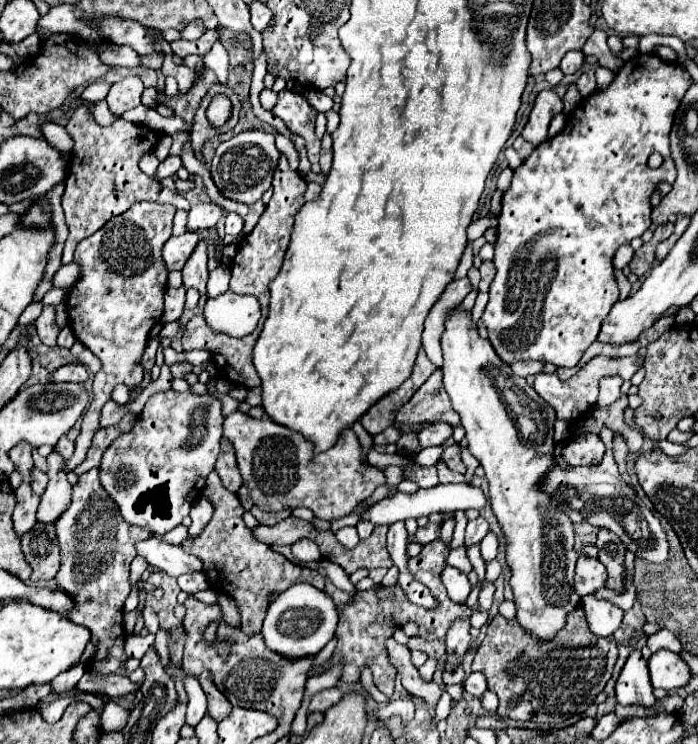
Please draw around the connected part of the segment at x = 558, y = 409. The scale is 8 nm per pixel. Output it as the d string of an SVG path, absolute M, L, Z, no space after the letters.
M631 355L631 357L593 357L589 363L585 363L573 377L569 377L567 381L561 381L555 373L537 373L535 375L535 391L555 409L557 419L563 419L567 423L579 419L583 413L589 411L589 407L593 407L597 403L597 395L599 395L599 381L603 377L611 377L611 375L623 375L625 381L631 379L631 375L637 371L637 367L641 365L641 357L639 355Z

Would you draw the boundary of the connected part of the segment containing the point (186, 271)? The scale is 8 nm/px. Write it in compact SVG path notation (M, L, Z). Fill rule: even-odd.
M203 241L197 245L193 257L189 257L189 261L181 271L183 271L183 287L185 289L193 287L201 293L201 297L207 297L205 285L207 285L209 271L207 271L207 247Z

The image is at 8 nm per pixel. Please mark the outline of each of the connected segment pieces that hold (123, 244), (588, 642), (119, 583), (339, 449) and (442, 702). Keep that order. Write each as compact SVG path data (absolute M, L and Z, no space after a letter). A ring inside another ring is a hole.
M137 203L129 211L107 221L97 233L79 241L73 263L79 265L79 279L67 293L69 327L75 337L89 347L101 361L101 371L93 377L93 401L83 417L75 453L67 459L67 471L85 461L93 433L99 427L101 407L111 399L117 383L137 387L143 379L141 357L151 329L161 321L167 273L161 249L171 237L175 215L173 205Z
M575 607L567 615L565 627L549 641L541 641L533 635L529 635L517 619L507 621L503 615L495 615L493 621L487 627L485 639L481 641L473 665L473 671L481 671L487 677L487 685L491 691L497 693L499 697L499 717L509 717L509 719L519 719L519 721L535 721L535 723L545 723L553 727L567 727L575 723L575 715L583 713L593 699L603 691L605 683L609 681L613 673L613 665L617 661L617 643L611 637L597 637L591 633L583 607Z
M91 469L83 475L79 475L79 481L73 485L73 493L71 493L71 503L69 507L61 513L61 517L57 519L57 537L59 537L59 545L61 545L61 569L57 573L57 587L65 589L67 593L71 593L77 601L77 609L73 609L67 617L75 623L81 623L85 627L91 629L91 639L97 641L97 651L91 659L89 669L99 671L103 675L107 673L123 673L121 671L121 663L127 659L125 651L123 651L123 643L125 639L123 633L123 603L129 595L129 565L135 559L135 543L151 537L147 529L141 527L133 527L129 523L125 523L121 519L121 515L117 513L117 505L113 505L113 499L109 499L107 491L103 489L103 485L99 483L99 471Z
M235 411L223 423L223 437L237 449L237 467L249 489L253 503L263 511L283 511L309 507L315 517L331 521L345 517L357 501L385 483L383 471L369 465L363 457L361 443L353 429L343 429L337 443L325 453L315 453L315 445L293 429L277 425L269 419L253 419L247 413Z
M443 691L441 699L439 699L439 703L437 703L437 715L435 715L433 719L433 724L435 726L441 719L445 719L445 717L449 715L449 709L451 709L449 705L451 705L451 697L449 697L447 691Z

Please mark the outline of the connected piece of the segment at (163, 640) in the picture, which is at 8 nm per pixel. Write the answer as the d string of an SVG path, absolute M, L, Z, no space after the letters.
M161 629L161 631L157 633L157 639L155 639L155 649L157 649L163 665L169 665L169 663L171 663L171 655L169 655L167 645L169 645L169 631L163 631L163 629Z

